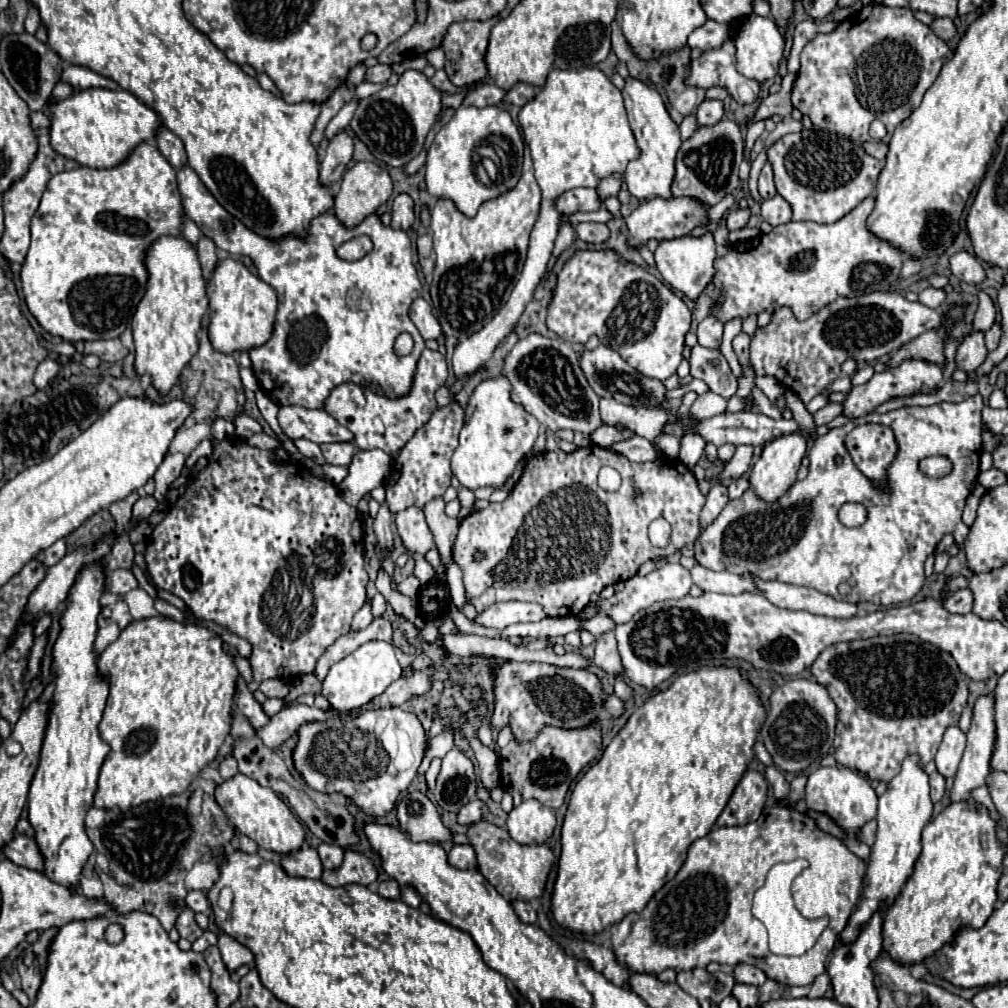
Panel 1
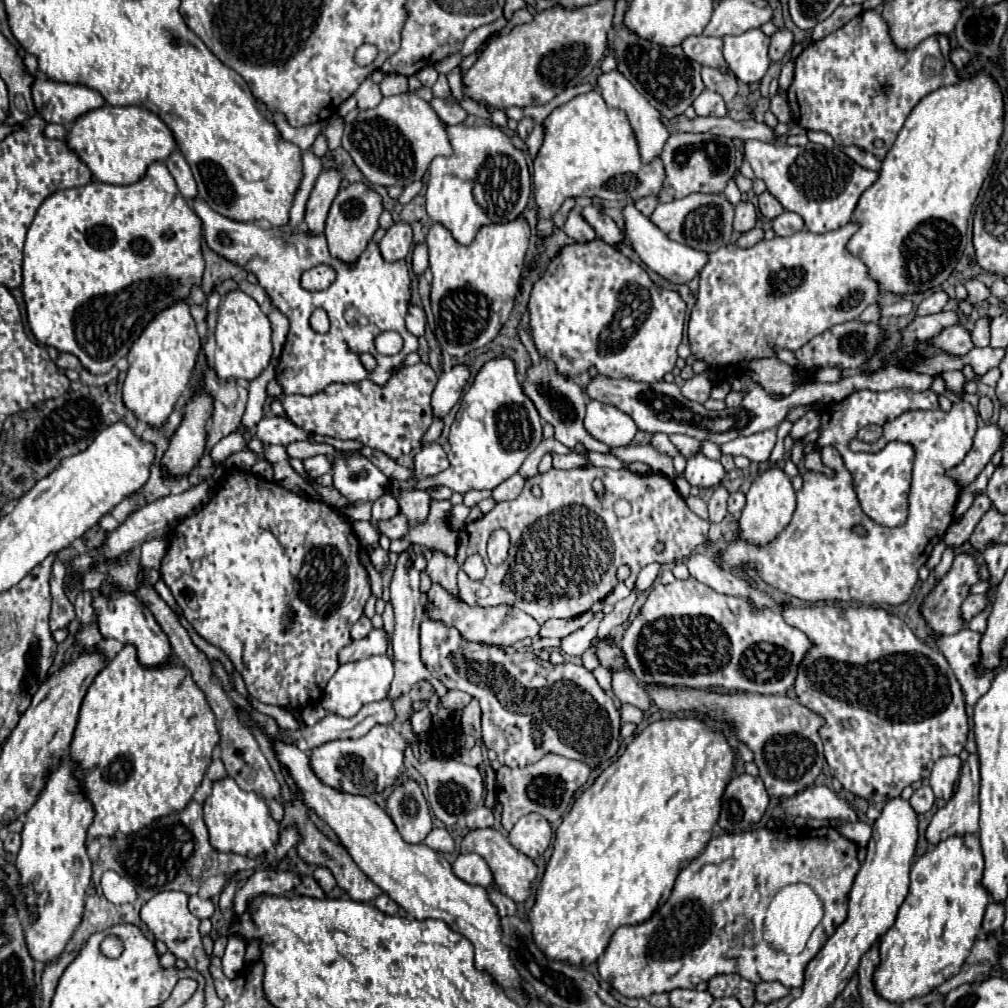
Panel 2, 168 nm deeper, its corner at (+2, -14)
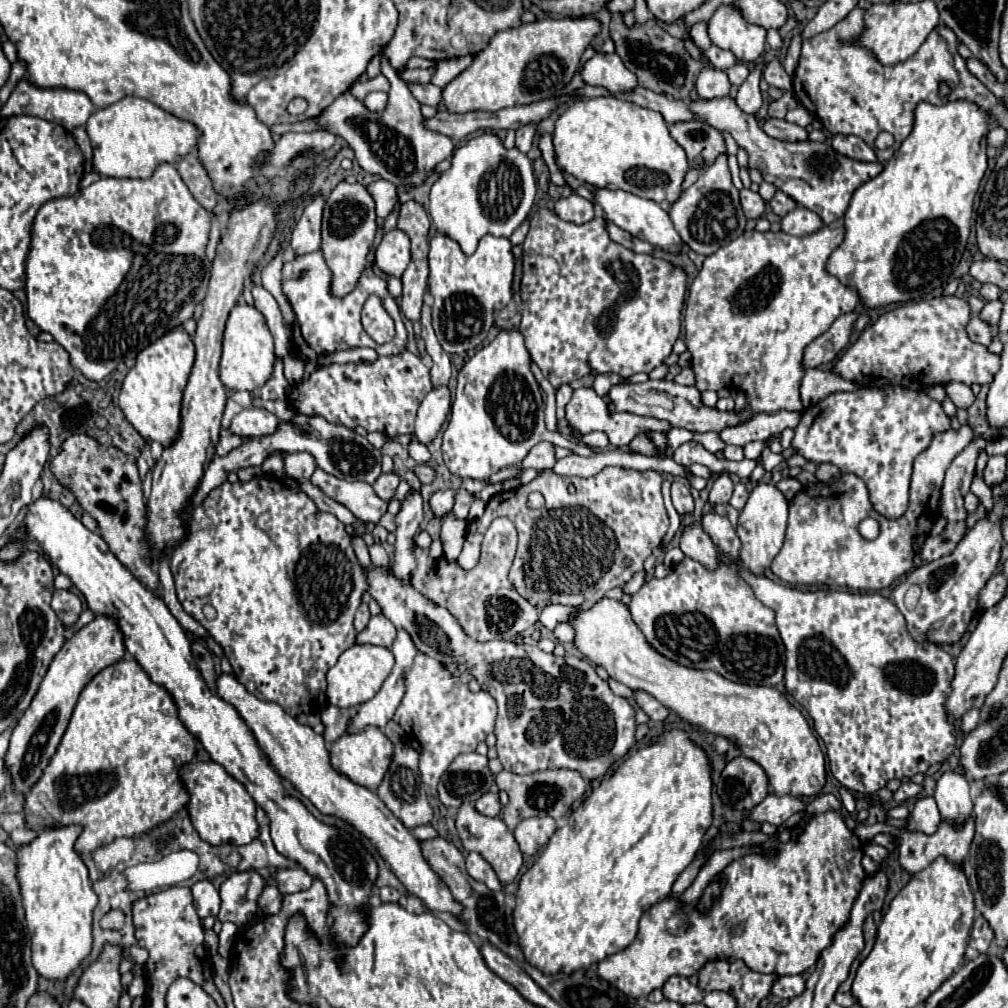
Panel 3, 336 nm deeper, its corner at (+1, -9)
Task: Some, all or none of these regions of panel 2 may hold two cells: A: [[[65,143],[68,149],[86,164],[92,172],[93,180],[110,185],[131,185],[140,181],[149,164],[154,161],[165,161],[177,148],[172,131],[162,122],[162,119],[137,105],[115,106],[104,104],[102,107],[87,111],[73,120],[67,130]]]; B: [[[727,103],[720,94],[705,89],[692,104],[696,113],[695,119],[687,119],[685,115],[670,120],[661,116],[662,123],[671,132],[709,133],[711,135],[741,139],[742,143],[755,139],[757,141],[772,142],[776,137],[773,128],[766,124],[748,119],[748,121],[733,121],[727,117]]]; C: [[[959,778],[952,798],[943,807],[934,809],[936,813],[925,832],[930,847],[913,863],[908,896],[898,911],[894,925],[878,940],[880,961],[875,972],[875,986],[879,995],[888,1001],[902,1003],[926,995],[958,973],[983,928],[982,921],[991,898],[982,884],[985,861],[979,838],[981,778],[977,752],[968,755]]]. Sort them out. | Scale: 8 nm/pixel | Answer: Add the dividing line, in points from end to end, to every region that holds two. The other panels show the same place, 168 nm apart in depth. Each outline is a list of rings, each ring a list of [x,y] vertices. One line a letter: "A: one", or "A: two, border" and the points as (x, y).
A: one
B: two, border (696, 116), (711, 116), (725, 116)
C: two, border (978, 834), (952, 834), (930, 846)

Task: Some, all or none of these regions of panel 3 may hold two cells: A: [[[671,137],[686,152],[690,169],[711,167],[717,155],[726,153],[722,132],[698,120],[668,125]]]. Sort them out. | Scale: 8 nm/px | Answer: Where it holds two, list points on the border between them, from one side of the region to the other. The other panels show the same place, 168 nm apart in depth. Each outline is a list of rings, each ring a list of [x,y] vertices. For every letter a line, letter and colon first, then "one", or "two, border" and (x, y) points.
A: one

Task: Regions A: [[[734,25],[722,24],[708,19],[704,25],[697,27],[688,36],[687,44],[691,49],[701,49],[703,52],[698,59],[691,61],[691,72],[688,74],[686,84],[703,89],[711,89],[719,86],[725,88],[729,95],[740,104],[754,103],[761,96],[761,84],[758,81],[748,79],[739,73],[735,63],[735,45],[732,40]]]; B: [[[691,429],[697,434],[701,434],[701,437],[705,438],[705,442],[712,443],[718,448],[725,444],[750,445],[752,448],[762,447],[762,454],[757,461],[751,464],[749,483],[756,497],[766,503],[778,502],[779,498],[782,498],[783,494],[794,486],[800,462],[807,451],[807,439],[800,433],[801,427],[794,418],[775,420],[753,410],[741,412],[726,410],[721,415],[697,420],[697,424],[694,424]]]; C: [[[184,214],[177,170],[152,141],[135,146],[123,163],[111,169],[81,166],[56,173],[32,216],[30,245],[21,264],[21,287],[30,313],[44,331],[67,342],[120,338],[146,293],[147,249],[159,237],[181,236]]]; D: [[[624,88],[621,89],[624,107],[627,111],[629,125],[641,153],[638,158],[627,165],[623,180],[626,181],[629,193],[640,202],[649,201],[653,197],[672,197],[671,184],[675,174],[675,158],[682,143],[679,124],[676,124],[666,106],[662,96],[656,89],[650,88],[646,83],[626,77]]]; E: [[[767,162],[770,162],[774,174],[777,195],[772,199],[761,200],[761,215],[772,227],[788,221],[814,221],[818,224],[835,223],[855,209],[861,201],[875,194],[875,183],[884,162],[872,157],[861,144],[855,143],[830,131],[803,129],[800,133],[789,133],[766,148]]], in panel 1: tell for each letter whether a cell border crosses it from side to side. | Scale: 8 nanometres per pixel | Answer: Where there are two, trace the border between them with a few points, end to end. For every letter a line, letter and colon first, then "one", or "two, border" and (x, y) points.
A: two, border (731, 39), (727, 38), (718, 47), (709, 48), (703, 52)
B: two, border (799, 431), (774, 437), (762, 447)
C: one
D: one
E: two, border (777, 194), (789, 204), (792, 211), (791, 219)

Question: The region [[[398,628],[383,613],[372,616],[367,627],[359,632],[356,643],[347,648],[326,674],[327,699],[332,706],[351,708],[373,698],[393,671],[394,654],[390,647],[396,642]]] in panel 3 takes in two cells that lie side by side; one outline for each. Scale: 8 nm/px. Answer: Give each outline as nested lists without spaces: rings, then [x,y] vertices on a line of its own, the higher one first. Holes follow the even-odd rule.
[[[380,613],[369,619],[367,627],[357,634],[356,643],[390,648],[396,642],[397,632],[398,628],[391,623],[389,618]]]
[[[353,643],[353,646],[339,655],[334,666],[327,671],[326,693],[330,705],[346,709],[367,702],[373,698],[374,694],[377,694],[383,682],[391,675],[394,664],[394,654],[390,648],[374,644]]]

